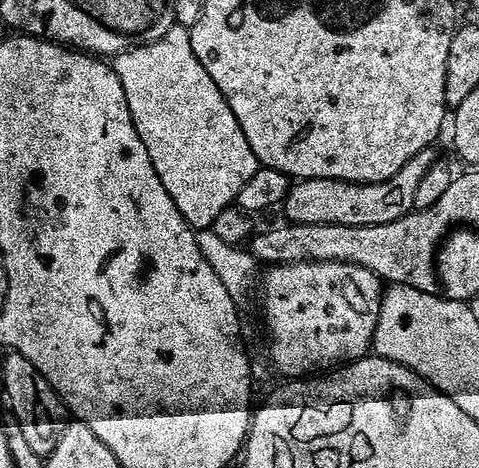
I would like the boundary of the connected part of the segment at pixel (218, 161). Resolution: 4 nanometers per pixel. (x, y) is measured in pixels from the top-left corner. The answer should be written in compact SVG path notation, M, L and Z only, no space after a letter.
M172 24L165 36L114 55L113 69L121 80L137 136L141 144L145 144L145 152L149 152L149 160L165 192L169 192L173 204L177 204L177 212L181 212L183 219L196 231L210 228L220 212L238 199L241 184L249 181L249 176L259 170L260 164L227 101L223 99L223 93L213 84L213 80L209 80L209 74L201 68L192 52L188 27Z

